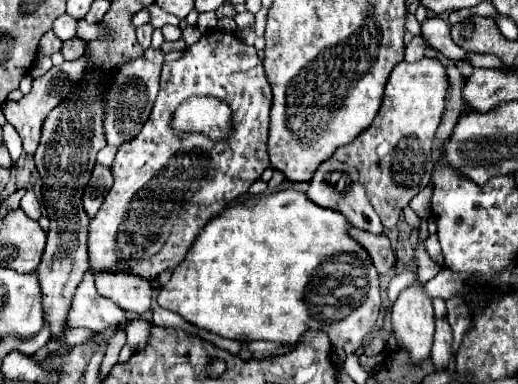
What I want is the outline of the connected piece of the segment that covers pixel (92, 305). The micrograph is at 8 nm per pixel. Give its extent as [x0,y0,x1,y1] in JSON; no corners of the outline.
[68,272,126,334]

